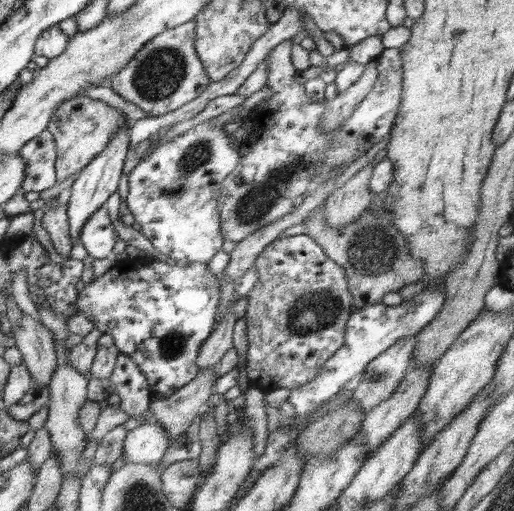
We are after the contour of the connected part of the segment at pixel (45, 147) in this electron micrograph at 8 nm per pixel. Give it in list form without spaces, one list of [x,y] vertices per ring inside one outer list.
[[[46,130],[26,143],[19,151],[26,161],[21,192],[42,192],[58,182],[55,171],[56,143],[53,135]]]

